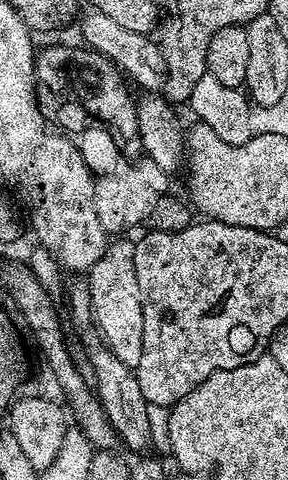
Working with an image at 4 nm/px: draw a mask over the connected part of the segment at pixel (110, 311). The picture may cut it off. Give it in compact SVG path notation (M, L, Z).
M114 239L109 242L104 251L104 255L100 255L100 259L96 259L96 263L88 270L88 284L90 286L90 298L92 299L92 307L94 308L94 320L96 328L102 338L103 343L112 351L112 355L116 355L116 359L120 359L120 363L124 363L129 369L137 370L140 363L140 354L144 351L144 315L142 314L142 296L140 295L140 283L136 283L136 263L134 262L134 246L135 242L120 241L124 239Z

